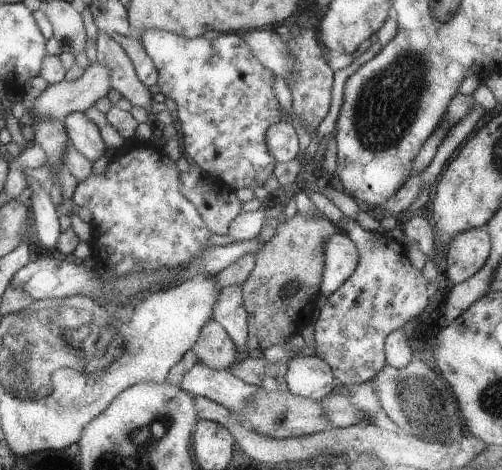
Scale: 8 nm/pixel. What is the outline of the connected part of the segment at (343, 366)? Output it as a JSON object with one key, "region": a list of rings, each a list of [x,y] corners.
{"region":[[[345,217],[341,219],[338,231],[350,239],[358,254],[358,263],[349,278],[333,291],[323,303],[319,316],[313,321],[315,353],[325,361],[337,382],[343,386],[361,384],[371,379],[386,365],[384,359],[384,340],[390,332],[407,327],[413,317],[422,313],[428,304],[430,288],[419,271],[416,271],[407,258],[403,242],[397,242],[384,233],[365,231],[356,221]]]}

